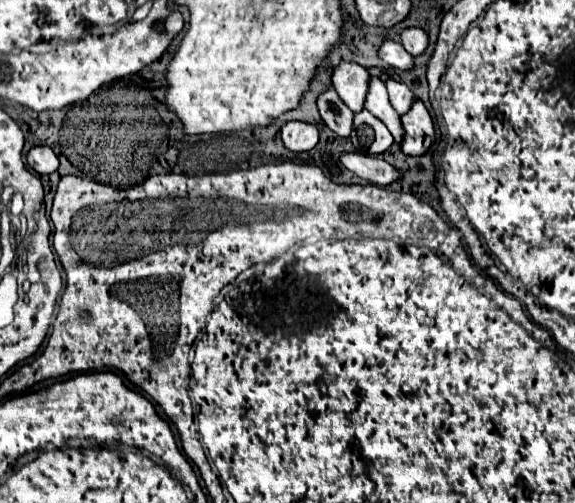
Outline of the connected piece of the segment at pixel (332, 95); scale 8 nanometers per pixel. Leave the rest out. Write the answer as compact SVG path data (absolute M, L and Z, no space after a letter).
M328 86L316 100L322 122L342 138L348 138L352 132L352 110L338 98L332 86Z

